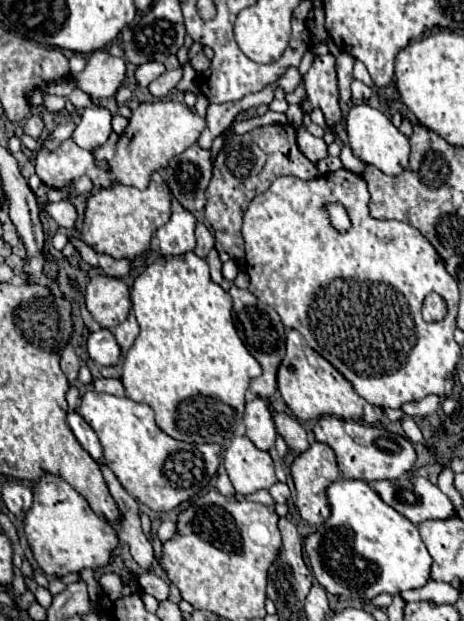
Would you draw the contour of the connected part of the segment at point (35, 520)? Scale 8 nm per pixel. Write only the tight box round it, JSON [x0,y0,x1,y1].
[25,475,117,575]

